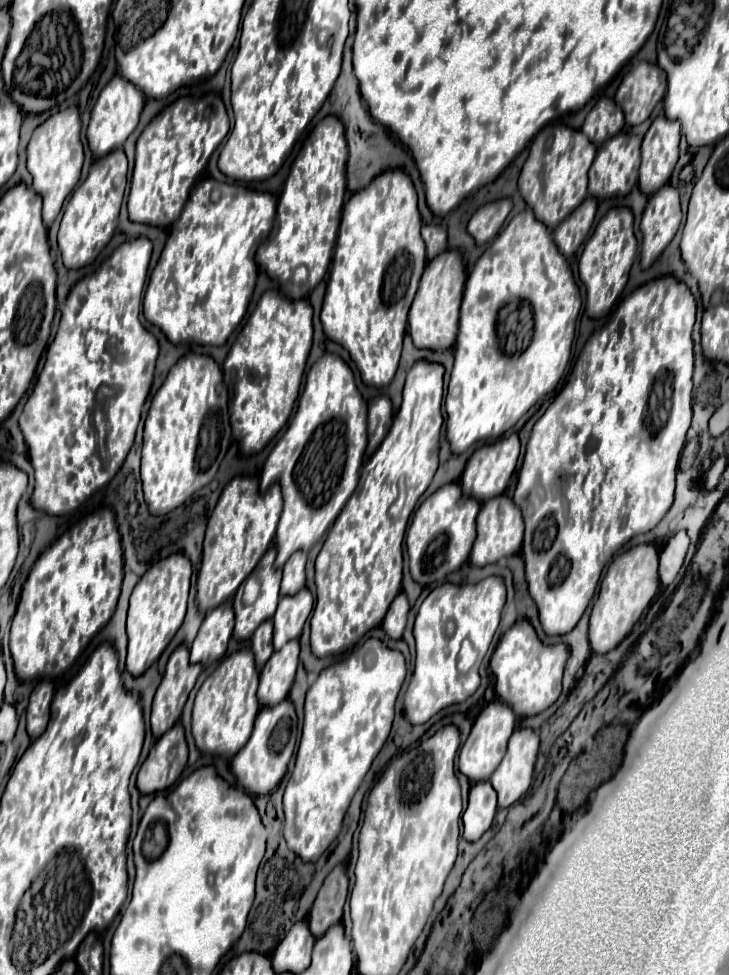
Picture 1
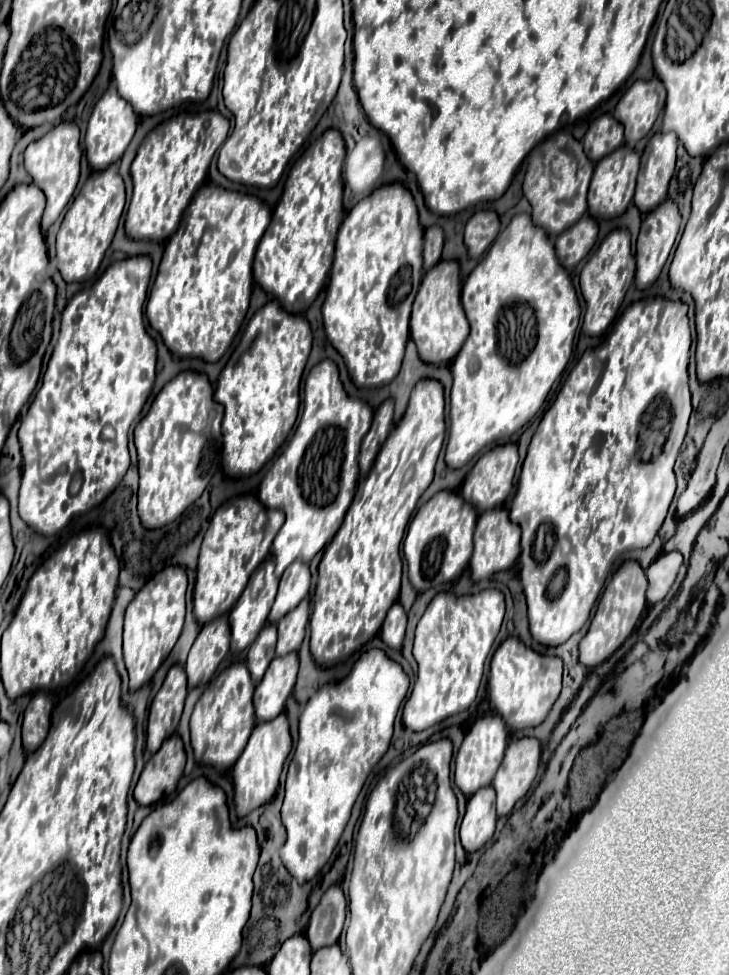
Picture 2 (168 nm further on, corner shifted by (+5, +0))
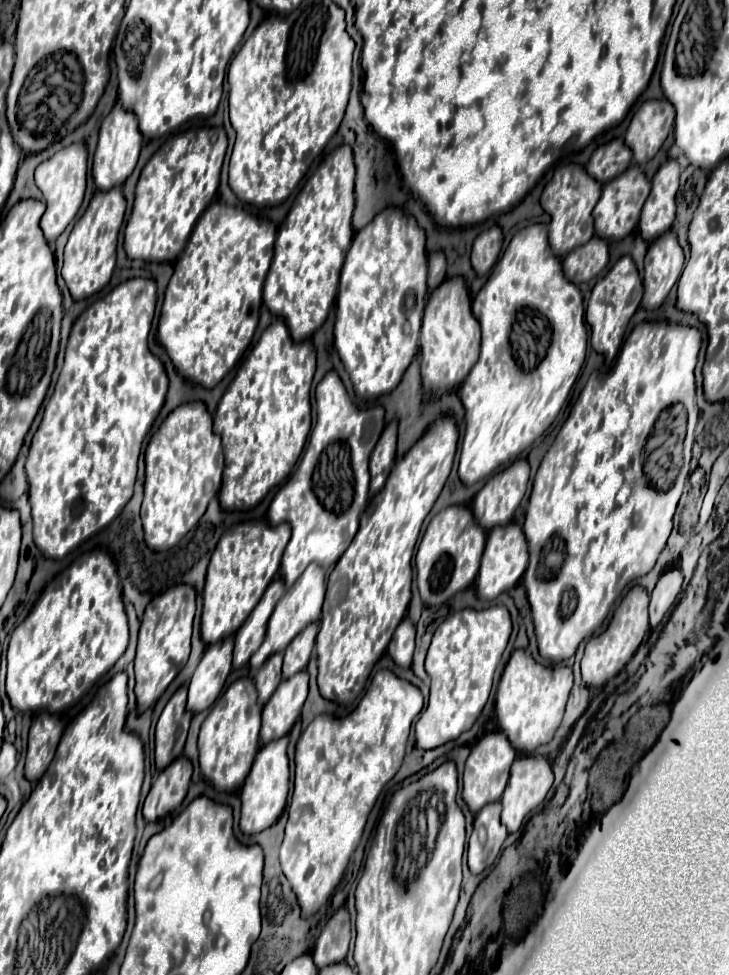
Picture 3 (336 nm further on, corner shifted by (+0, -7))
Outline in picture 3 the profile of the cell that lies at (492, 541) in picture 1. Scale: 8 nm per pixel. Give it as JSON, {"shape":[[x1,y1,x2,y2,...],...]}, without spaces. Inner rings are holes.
{"shape":[[518,524,496,526,496,530,488,532,480,572,478,572,478,578,476,578,478,598,494,600,502,592,512,590,518,584,518,580,522,578,526,566,528,566,528,546,526,546,526,538,524,538,522,528]]}

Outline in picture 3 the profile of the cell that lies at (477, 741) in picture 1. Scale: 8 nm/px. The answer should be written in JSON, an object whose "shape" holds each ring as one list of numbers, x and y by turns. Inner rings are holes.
{"shape":[[490,732,486,734,470,752,468,760,466,760,466,768,464,768,464,788,462,788,462,798,468,804,470,812,476,814,480,812,486,804,498,802,508,778,510,778,510,766,516,758,516,750,512,750,512,744,508,742,508,738,504,738,502,732]]}

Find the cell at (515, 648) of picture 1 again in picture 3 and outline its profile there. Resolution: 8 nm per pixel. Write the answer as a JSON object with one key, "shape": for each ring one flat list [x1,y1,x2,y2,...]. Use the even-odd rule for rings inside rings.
{"shape":[[516,650,510,656,496,692,496,720,500,730,518,752,532,754,538,746,548,744,554,738,554,732,564,716,572,682,574,676,572,668,568,666,546,668,524,650]]}

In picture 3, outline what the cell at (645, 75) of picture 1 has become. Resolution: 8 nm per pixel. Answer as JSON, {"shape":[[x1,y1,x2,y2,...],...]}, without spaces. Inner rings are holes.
{"shape":[[648,100,638,108,624,138,636,164,642,166,658,154,672,130,672,124,674,106,668,100]]}

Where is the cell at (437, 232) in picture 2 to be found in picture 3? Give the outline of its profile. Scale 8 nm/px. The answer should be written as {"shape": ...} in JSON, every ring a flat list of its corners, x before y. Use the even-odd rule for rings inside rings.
{"shape":[[434,252,430,254,428,262,428,290,434,290,446,280,446,258,442,252]]}

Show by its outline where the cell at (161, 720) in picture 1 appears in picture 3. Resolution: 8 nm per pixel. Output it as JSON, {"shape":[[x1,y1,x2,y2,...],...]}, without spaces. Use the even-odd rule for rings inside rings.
{"shape":[[186,686,178,688,168,700,156,724,156,768,164,770,182,756,192,714,186,710]]}

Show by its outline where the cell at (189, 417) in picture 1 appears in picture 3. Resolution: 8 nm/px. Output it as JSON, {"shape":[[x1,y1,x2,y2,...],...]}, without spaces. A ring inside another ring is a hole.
{"shape":[[202,402,182,404,162,422,146,448,146,484,142,526,146,546,154,552,174,548,204,516,208,502,218,494,224,452,220,436,212,432,212,418]]}

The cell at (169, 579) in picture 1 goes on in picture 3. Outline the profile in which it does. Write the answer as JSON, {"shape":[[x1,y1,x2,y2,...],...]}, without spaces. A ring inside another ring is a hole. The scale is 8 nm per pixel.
{"shape":[[188,584,174,586,172,590,164,592,160,598,154,598,142,618,140,624,140,638,138,638,138,652,136,652,136,702,138,714,148,710,156,704,162,692,170,686,174,676,184,668,190,656,190,636,192,636,192,622,196,612,196,592]]}

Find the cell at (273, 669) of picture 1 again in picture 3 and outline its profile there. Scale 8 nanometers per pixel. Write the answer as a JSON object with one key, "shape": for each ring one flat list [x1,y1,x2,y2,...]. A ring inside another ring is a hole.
{"shape":[[302,670,288,680,282,680,268,704,262,708,260,742,268,744,286,736,302,712,308,696,308,672]]}

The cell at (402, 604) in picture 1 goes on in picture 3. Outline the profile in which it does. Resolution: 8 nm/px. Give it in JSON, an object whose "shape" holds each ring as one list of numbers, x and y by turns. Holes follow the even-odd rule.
{"shape":[[404,618,404,620,400,622,400,626,396,628,396,634,392,636,392,642,390,642,390,646,388,646,390,658,392,658,400,668,410,668,410,664,412,664,414,636,416,636,414,624,412,624,408,618]]}

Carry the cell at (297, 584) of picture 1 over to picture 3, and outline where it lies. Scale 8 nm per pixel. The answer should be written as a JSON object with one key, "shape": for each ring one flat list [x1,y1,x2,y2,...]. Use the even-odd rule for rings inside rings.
{"shape":[[318,564,308,566,308,570,296,580,296,584,278,600,270,620,268,620,268,628,266,628,266,638,262,642,262,646,252,654,250,658,250,666,254,670,260,670,260,666,276,652,284,652,286,646,312,622,320,622,322,616,322,602,324,602,324,592,326,592,326,582,324,582,326,570]]}

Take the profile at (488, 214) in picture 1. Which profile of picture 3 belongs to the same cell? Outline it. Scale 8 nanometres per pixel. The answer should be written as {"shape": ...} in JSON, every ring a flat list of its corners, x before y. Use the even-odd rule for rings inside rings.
{"shape":[[492,226,490,230,484,230,472,246,472,268,478,276,486,276,492,266,498,262,502,250,502,230,498,226]]}

